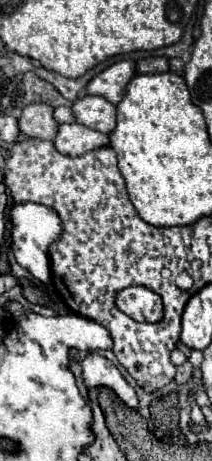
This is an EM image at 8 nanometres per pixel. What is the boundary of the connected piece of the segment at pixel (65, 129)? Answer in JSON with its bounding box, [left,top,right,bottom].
[55,123,109,157]

